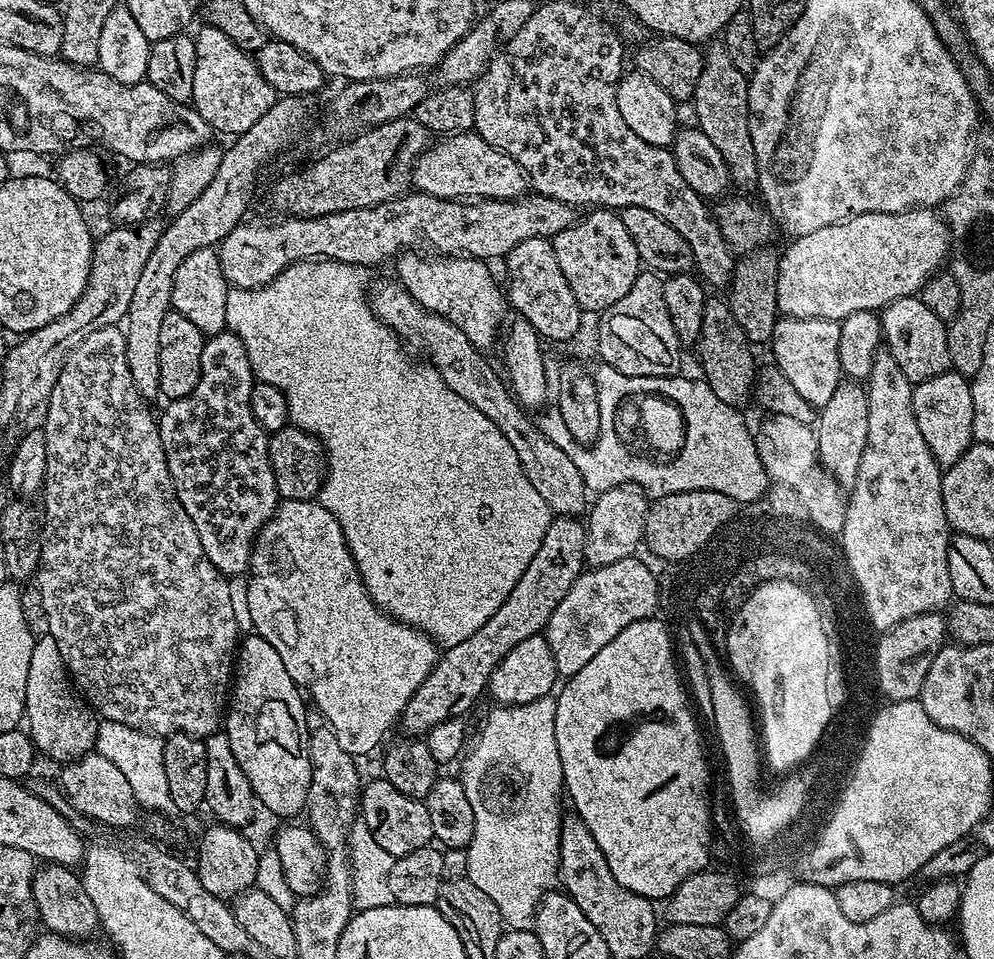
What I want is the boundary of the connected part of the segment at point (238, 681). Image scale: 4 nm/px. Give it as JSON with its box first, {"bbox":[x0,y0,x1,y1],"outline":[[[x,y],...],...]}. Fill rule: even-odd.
{"bbox":[222,634,312,817],"outline":[[[255,634],[245,635],[239,641],[234,657],[234,679],[230,685],[230,699],[226,705],[222,730],[230,738],[230,750],[234,750],[234,758],[238,758],[238,766],[242,766],[242,774],[246,774],[252,793],[262,805],[263,811],[265,808],[276,816],[299,817],[296,815],[305,811],[308,802],[312,773],[306,730],[308,711],[301,689],[296,687],[294,678],[290,678],[290,673],[282,662],[282,654],[278,654],[278,650],[274,650],[274,646],[266,642],[266,638]]]}

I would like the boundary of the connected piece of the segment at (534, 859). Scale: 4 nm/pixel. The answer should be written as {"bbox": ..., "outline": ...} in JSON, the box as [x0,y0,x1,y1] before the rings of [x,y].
{"bbox":[458,696,565,929],"outline":[[[543,696],[534,702],[515,705],[516,720],[492,720],[480,732],[476,740],[476,752],[469,751],[463,757],[464,769],[458,772],[458,779],[466,790],[466,799],[470,801],[470,807],[474,810],[474,838],[468,844],[468,874],[466,879],[474,882],[482,894],[486,894],[493,900],[494,906],[498,906],[498,914],[502,914],[505,925],[509,929],[533,927],[536,918],[536,908],[543,896],[557,887],[560,875],[560,796],[565,795],[564,775],[562,774],[562,758],[558,758],[558,738],[554,738],[554,714],[556,713],[556,701],[552,696]]]}

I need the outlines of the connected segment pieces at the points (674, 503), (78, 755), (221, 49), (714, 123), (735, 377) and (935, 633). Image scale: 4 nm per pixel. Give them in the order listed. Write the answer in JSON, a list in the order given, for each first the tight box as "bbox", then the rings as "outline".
[{"bbox":[643,490,738,560],"outline":[[[694,490],[693,492],[675,492],[669,496],[659,497],[649,507],[648,517],[644,519],[643,543],[648,544],[660,560],[676,560],[685,553],[692,552],[708,538],[716,525],[738,509],[735,500],[726,494],[718,494],[710,490]]]},{"bbox":[24,634,102,765],"outline":[[[47,634],[36,636],[36,645],[30,654],[24,706],[26,731],[37,753],[41,757],[49,756],[57,760],[57,765],[81,760],[95,749],[96,739],[102,735],[102,724],[97,713],[89,707],[83,695],[78,694],[64,664],[62,650],[58,650],[58,642],[54,642],[54,638]]]},{"bbox":[190,27,278,138],"outline":[[[201,27],[200,33],[195,33],[196,57],[194,58],[194,94],[190,104],[212,128],[213,133],[225,132],[228,138],[242,135],[262,114],[274,106],[278,94],[262,78],[255,59],[244,52],[222,30]]]},{"bbox":[694,43,758,189],"outline":[[[709,43],[704,52],[702,78],[698,78],[694,97],[695,123],[704,131],[706,138],[714,142],[718,154],[722,154],[722,162],[726,162],[731,183],[735,187],[737,184],[740,188],[755,189],[758,185],[758,154],[754,154],[754,142],[750,138],[748,81],[746,73],[730,62],[730,54],[724,49],[723,43]]]},{"bbox":[698,299,758,406],"outline":[[[705,299],[702,312],[702,330],[698,341],[700,348],[700,364],[704,367],[703,379],[722,398],[722,402],[733,406],[741,406],[754,396],[758,363],[753,345],[746,338],[742,326],[738,326],[738,318],[730,310],[727,299]]]},{"bbox":[878,612,948,700],"outline":[[[927,612],[926,614],[918,614],[913,620],[896,626],[891,632],[892,636],[888,636],[884,640],[884,644],[880,644],[880,653],[878,653],[878,675],[880,680],[884,680],[884,689],[888,692],[892,692],[892,696],[906,696],[909,700],[915,700],[920,695],[922,690],[922,682],[926,682],[926,674],[930,671],[930,665],[934,663],[934,658],[938,658],[941,648],[945,647],[946,637],[948,636],[948,622],[947,619],[940,612]]]}]

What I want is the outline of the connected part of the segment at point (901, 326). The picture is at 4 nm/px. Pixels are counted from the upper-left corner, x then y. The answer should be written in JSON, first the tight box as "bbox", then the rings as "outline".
{"bbox":[879,295,951,384],"outline":[[[919,295],[898,298],[882,309],[879,318],[886,350],[891,353],[894,362],[902,366],[902,374],[906,374],[911,384],[921,384],[951,369],[948,324],[938,318],[938,314],[934,314],[934,310],[930,310]]]}

